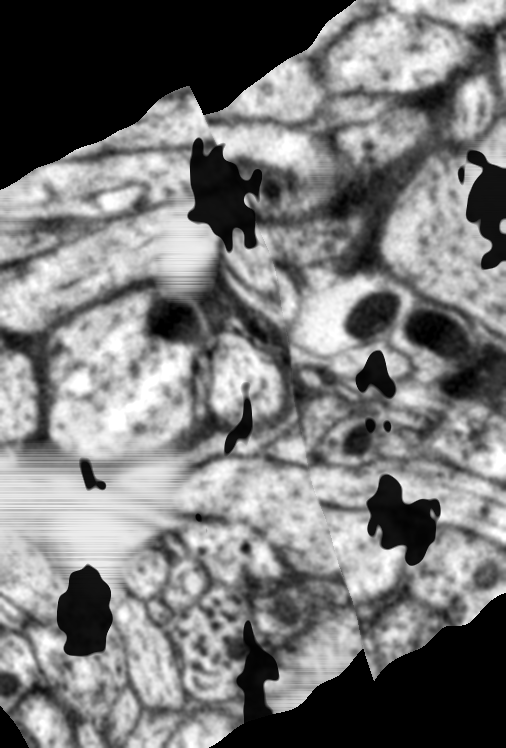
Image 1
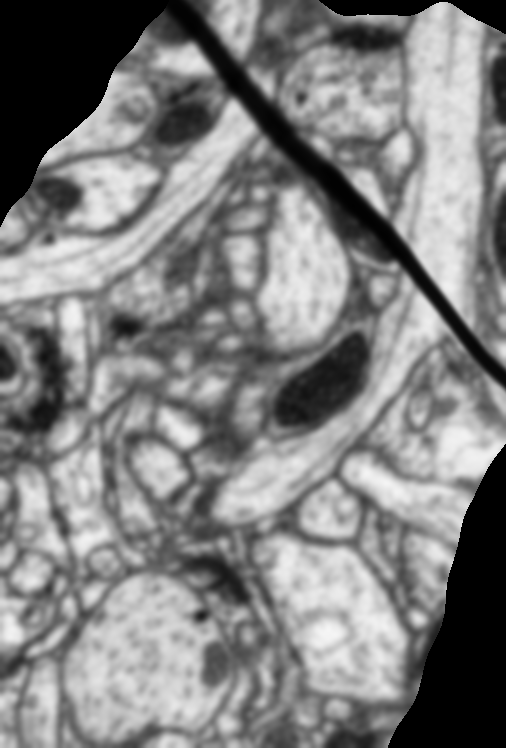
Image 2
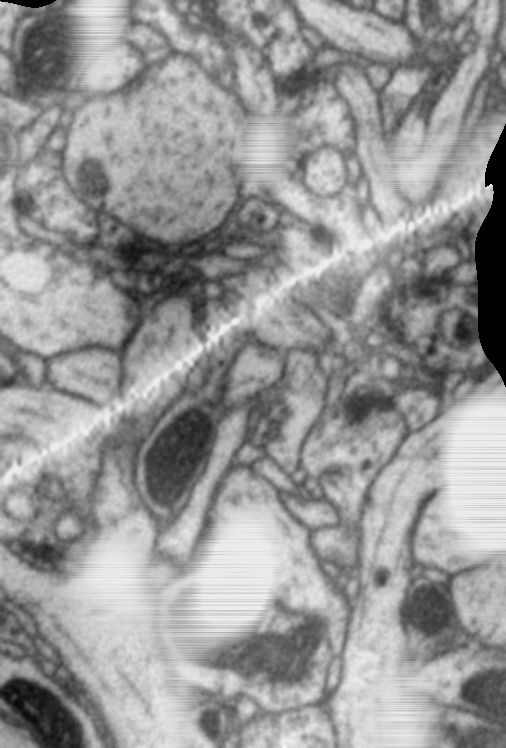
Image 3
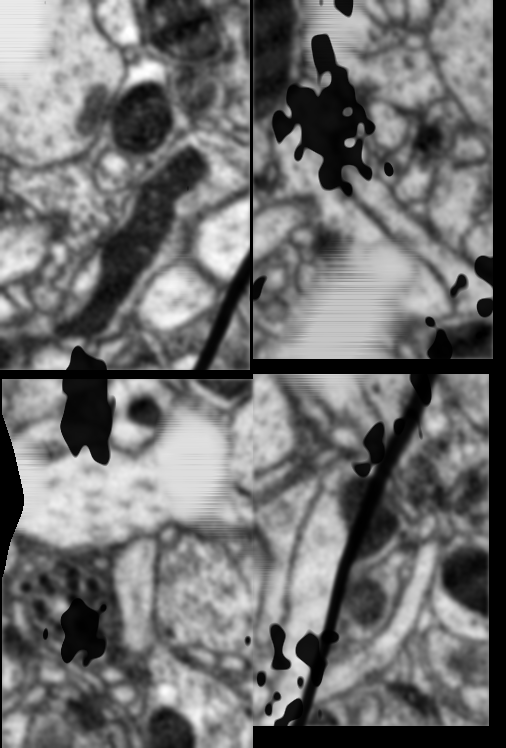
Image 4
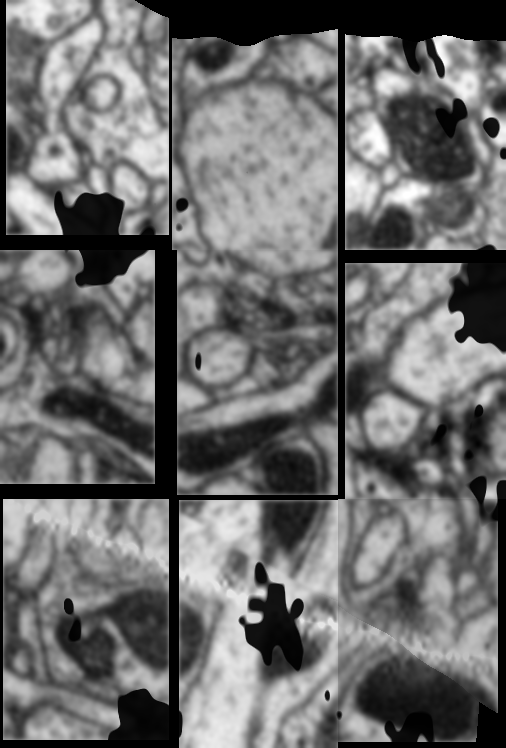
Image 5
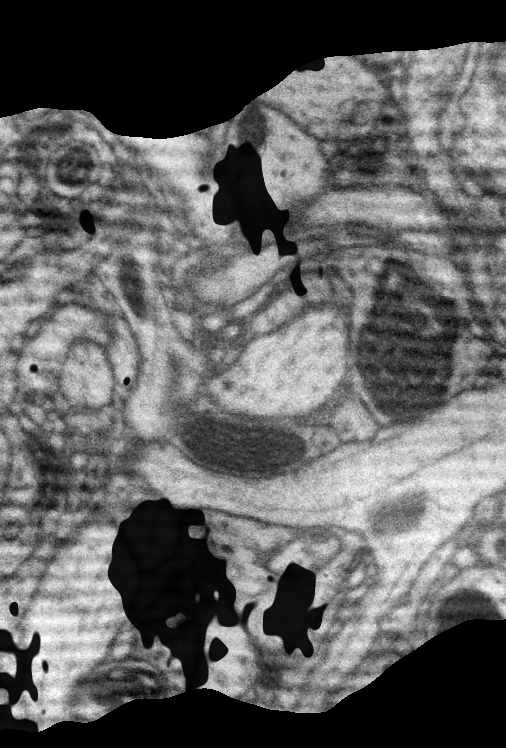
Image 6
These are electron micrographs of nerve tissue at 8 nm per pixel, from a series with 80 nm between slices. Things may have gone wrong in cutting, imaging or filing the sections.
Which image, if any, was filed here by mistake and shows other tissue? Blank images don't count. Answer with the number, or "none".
1

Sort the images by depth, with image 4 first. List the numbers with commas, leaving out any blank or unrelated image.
4, 5, 6, 2, 3

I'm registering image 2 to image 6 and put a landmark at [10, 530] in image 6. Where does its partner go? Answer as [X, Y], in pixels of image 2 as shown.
[238, 630]

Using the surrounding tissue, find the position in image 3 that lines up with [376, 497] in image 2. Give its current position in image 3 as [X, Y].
[36, 401]

